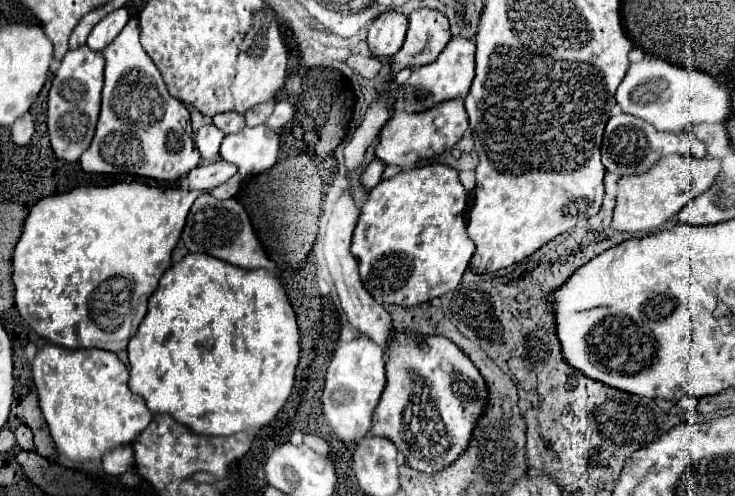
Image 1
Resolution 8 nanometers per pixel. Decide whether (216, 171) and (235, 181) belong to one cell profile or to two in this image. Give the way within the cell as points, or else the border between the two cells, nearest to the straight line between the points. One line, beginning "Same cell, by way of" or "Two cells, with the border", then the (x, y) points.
Two cells, with the border (210, 194), (209, 192), (211, 190), (221, 186), (222, 184), (225, 184), (236, 173)

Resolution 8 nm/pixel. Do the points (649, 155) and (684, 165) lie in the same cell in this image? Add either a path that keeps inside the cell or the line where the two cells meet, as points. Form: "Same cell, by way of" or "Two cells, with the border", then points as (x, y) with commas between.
Two cells, with the border (619, 178), (643, 175), (655, 166), (661, 158), (666, 158), (673, 154), (692, 156), (698, 159), (706, 158)

